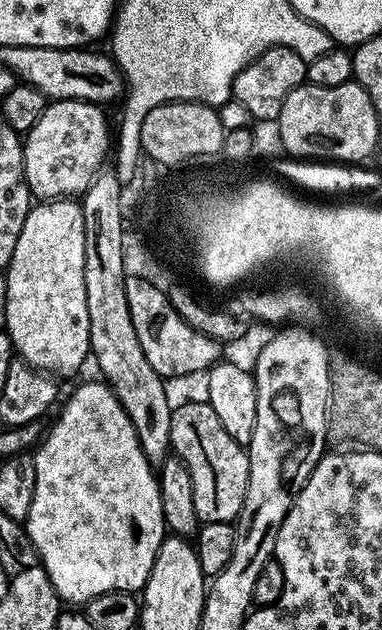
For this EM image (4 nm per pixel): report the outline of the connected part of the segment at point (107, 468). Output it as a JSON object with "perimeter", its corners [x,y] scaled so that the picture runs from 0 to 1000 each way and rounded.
{"perimeter":[[[249,600],[228,610],[215,610],[160,643],[162,656],[141,667],[134,679],[118,681],[115,690],[86,719],[89,738],[94,740],[94,784],[84,784],[84,810],[73,810],[73,822],[63,827],[68,852],[79,856],[79,865],[94,873],[115,905],[141,932],[141,941],[154,954],[178,957],[183,962],[215,962],[225,954],[251,949],[262,943],[285,940],[348,940],[359,941],[382,927],[387,911],[403,897],[408,879],[419,873],[424,859],[440,849],[440,840],[429,829],[429,810],[419,803],[419,778],[414,776],[414,757],[406,744],[377,727],[377,714],[356,695],[356,683],[309,633],[298,630],[298,621],[288,611],[264,602]]]}

